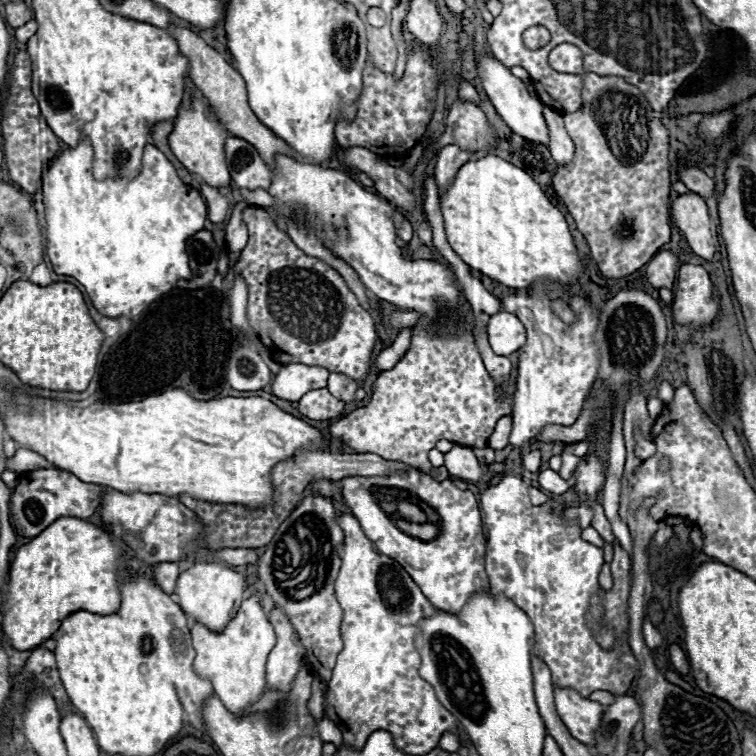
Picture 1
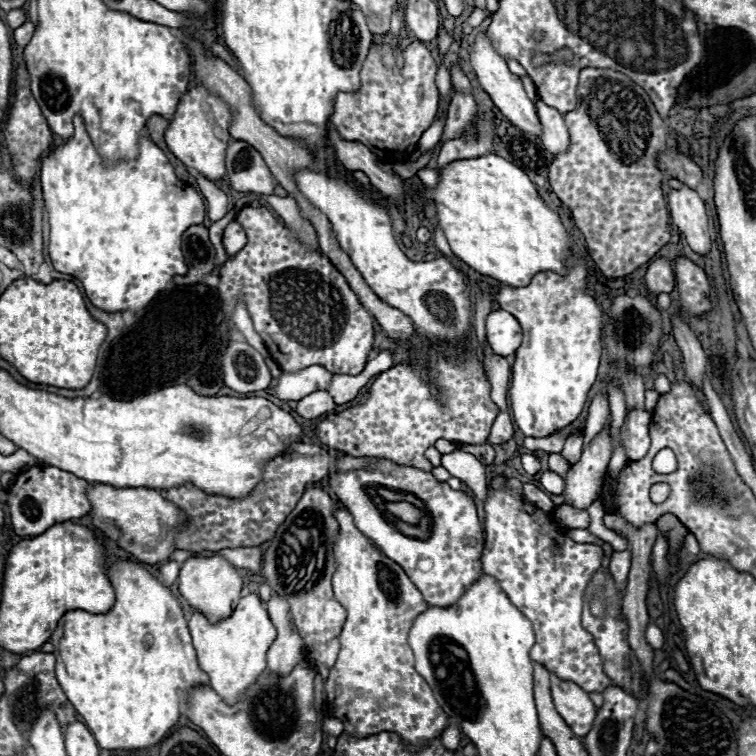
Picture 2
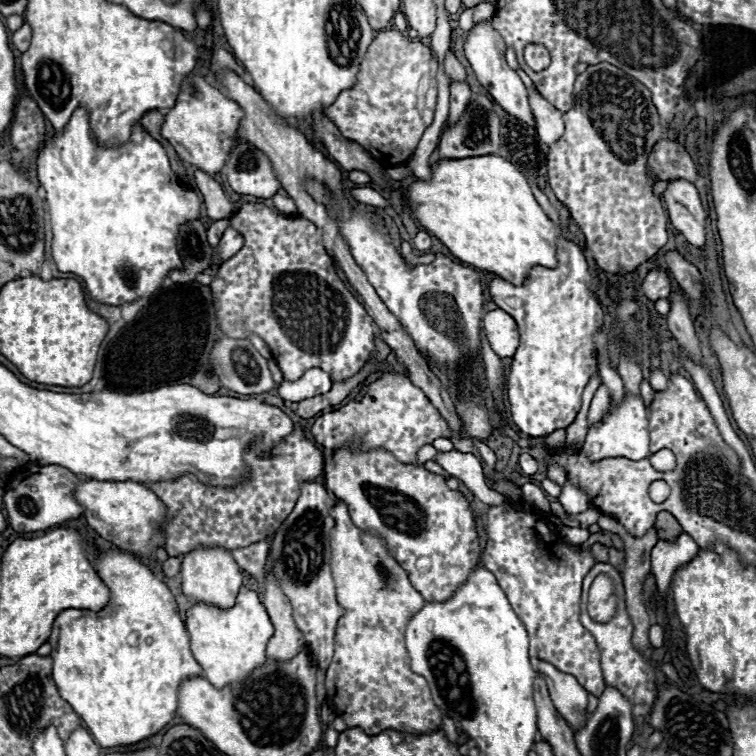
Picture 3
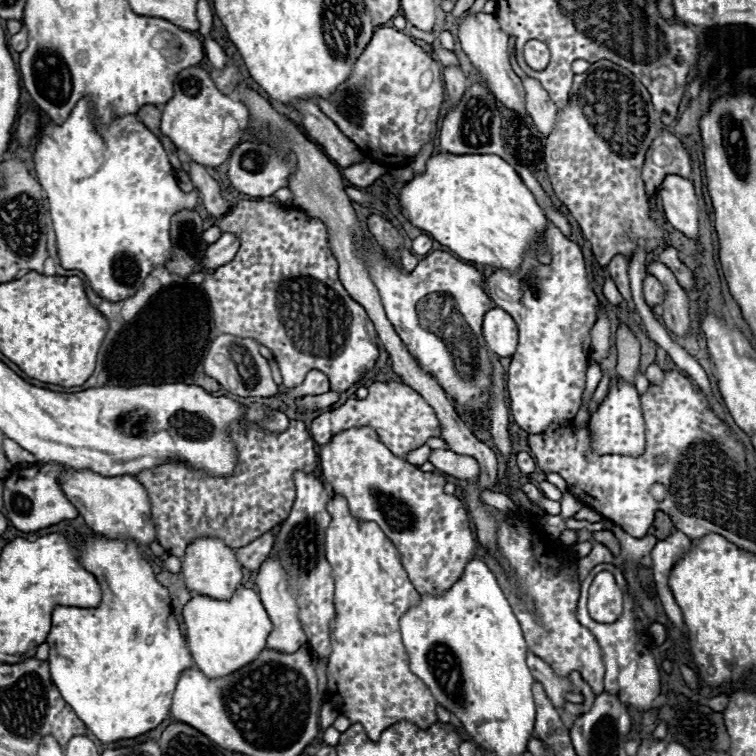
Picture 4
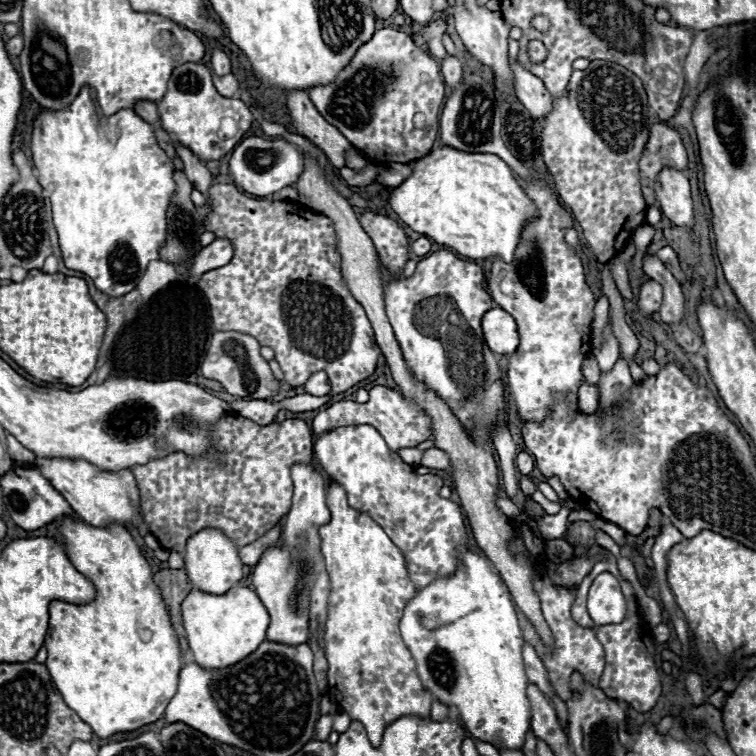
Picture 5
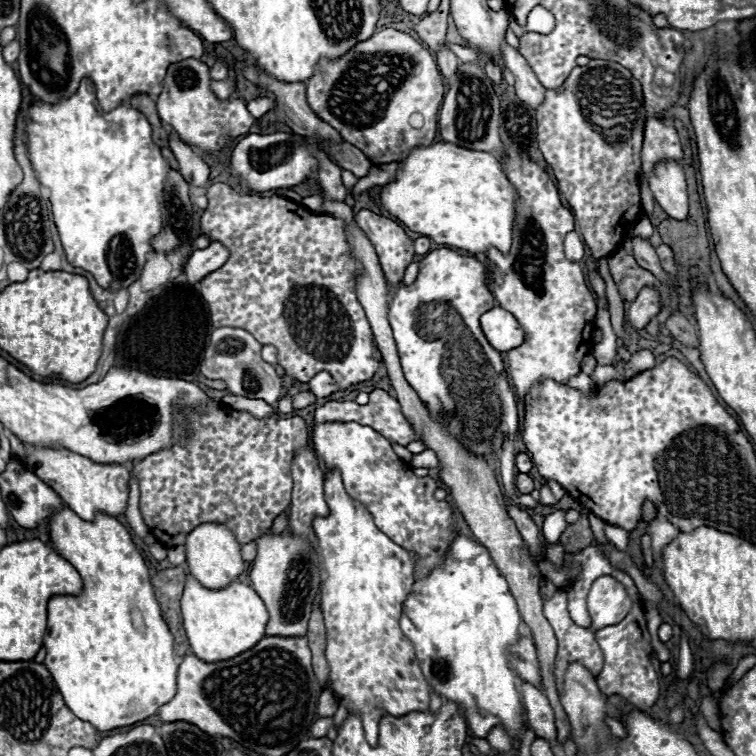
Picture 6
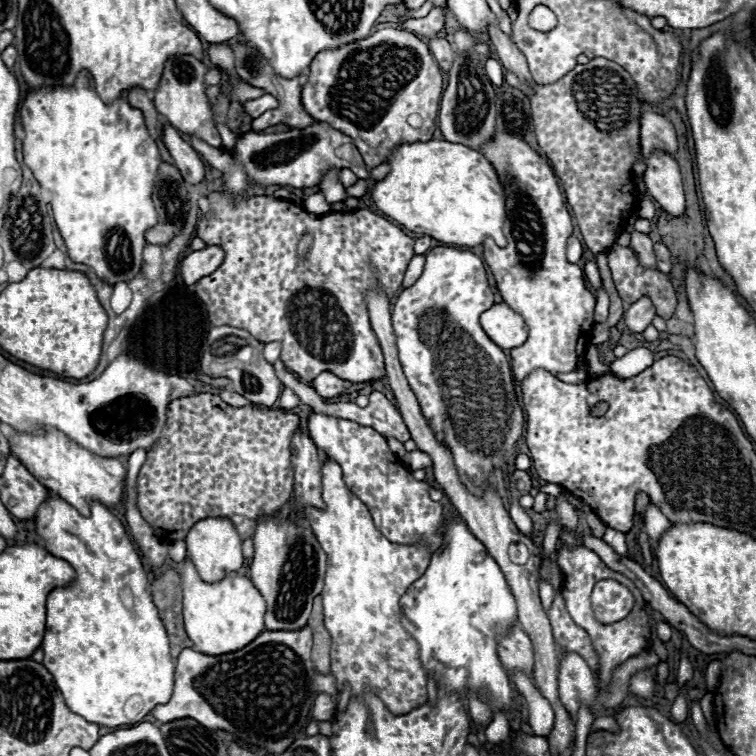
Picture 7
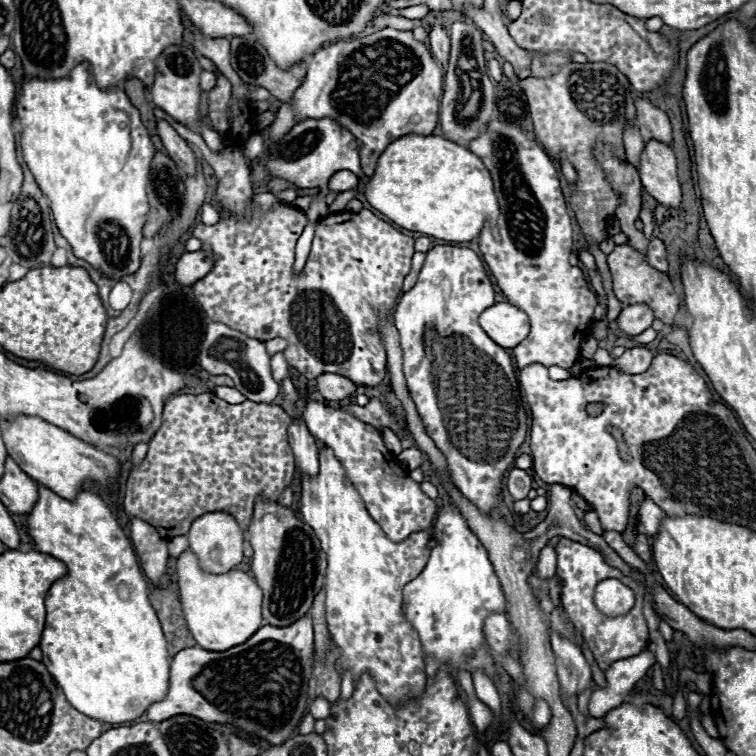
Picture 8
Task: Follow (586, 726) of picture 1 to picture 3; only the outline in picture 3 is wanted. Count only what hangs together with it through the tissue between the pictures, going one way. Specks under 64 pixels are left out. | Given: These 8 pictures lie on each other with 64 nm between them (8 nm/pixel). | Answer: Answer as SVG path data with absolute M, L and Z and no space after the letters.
M530 658L530 664L538 674L544 676L556 710L570 722L570 726L574 730L580 730L586 724L588 714L578 712L576 708L586 710L586 690L578 684L578 680L574 676L558 672L552 664L548 664L544 660Z

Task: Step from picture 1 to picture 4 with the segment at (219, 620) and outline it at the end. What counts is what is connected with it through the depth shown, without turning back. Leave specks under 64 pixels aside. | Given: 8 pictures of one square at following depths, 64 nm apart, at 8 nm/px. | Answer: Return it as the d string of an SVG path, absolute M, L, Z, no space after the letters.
M200 536L188 544L186 556L182 560L182 574L192 592L208 598L216 598L216 600L228 600L228 596L232 596L232 592L242 582L242 566L236 560L234 550L226 546L224 540L212 538L212 536Z

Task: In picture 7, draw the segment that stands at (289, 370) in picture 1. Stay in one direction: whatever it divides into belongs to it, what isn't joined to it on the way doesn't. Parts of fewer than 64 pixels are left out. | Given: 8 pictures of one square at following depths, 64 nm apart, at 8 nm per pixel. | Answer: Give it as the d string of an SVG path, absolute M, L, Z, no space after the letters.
M322 372L318 374L314 380L312 380L312 386L314 390L322 396L322 398L338 398L346 388L350 388L350 382L338 378L336 374L332 372Z

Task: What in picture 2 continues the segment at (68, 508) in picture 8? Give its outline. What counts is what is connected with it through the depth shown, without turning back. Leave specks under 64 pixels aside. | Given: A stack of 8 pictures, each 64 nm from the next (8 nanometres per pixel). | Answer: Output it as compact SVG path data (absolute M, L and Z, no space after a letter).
M128 560L108 562L106 576L116 592L114 606L106 614L70 610L58 620L58 626L50 636L50 642L54 644L52 654L56 656L56 678L66 698L84 718L84 724L90 728L100 748L150 748L166 738L180 718L178 688L182 696L186 696L192 686L208 684L208 675L198 665L180 602L162 582L158 582L146 568Z

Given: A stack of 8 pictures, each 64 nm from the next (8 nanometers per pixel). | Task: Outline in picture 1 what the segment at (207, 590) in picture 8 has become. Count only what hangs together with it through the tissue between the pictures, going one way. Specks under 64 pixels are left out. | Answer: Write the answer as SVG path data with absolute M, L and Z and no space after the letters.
M250 596L248 600L244 600L238 608L238 614L226 624L222 632L208 630L200 622L194 622L190 632L196 648L194 670L200 676L210 678L216 696L224 702L224 706L230 712L236 712L236 714L242 712L264 690L266 658L268 658L268 652L272 650L272 644L276 642L274 628L260 606L260 598Z

